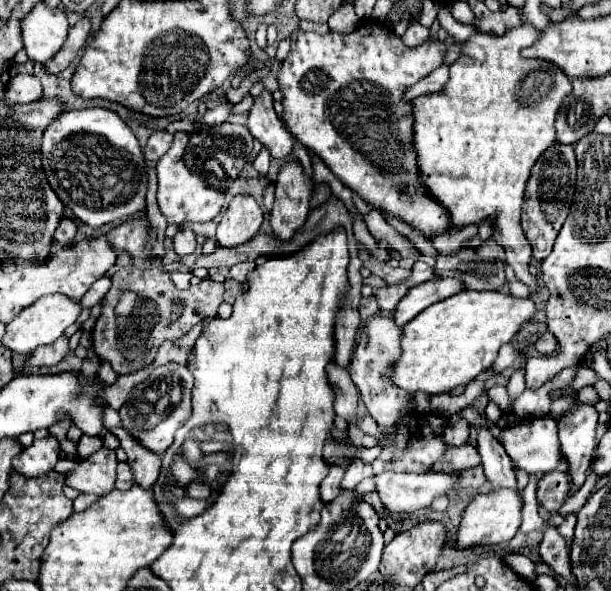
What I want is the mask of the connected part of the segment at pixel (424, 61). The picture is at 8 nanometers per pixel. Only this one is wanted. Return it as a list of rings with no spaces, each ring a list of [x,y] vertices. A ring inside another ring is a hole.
[[[361,23],[353,33],[305,33],[293,31],[291,51],[283,61],[279,73],[279,85],[283,91],[283,119],[289,131],[315,155],[319,155],[325,165],[363,201],[383,215],[391,215],[407,223],[409,227],[423,233],[427,239],[443,235],[451,227],[449,211],[435,201],[427,187],[423,187],[421,171],[417,165],[417,153],[413,145],[413,107],[403,99],[405,91],[427,77],[431,71],[443,65],[447,55],[447,43],[437,39],[427,39],[417,47],[407,47],[399,35],[389,31],[381,23]]]

